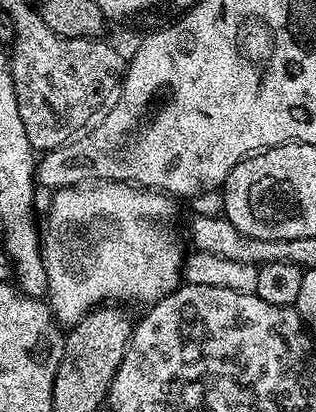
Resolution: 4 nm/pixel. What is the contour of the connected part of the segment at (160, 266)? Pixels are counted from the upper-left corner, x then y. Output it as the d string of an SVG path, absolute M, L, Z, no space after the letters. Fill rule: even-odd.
M103 180L100 181L98 184L99 186L91 186L92 184L84 185L82 188L76 188L74 186L64 186L62 188L56 189L54 191L55 194L51 198L51 211L47 214L47 230L45 226L45 233L42 235L41 238L41 245L43 248L43 263L45 264L45 268L47 269L47 293L46 297L49 299L49 305L51 307L51 312L55 316L56 322L59 323L60 327L63 328L70 328L72 326L76 326L78 322L84 318L89 311L94 310L97 306L102 306L104 304L128 304L127 302L136 302L137 305L143 306L142 308L150 307L152 304L156 302L160 302L166 294L172 294L176 288L179 287L181 284L181 279L184 277L183 275L183 268L184 268L184 259L185 259L185 252L183 252L182 248L179 247L179 242L177 239L174 238L173 235L170 234L169 231L166 230L165 227L159 226L162 222L167 222L170 220L171 217L175 214L175 205L177 205L176 199L172 197L172 195L162 193L158 190L152 190L150 188L144 188L141 186L134 185L130 182L113 182L110 180Z

